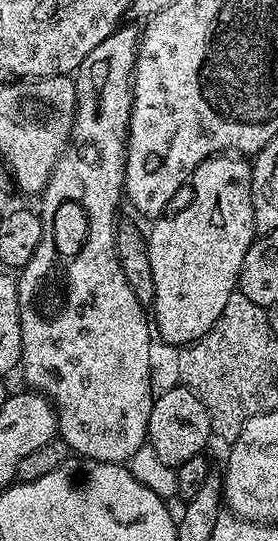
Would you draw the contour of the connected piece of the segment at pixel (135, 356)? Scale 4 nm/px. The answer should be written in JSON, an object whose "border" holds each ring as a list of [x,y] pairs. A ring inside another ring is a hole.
{"border":[[[119,26],[113,31],[78,67],[73,76],[74,88],[77,91],[78,108],[74,114],[74,128],[70,134],[70,143],[58,158],[54,172],[44,192],[46,208],[41,208],[42,236],[40,245],[36,245],[36,253],[32,253],[32,261],[21,268],[18,280],[18,300],[20,301],[20,333],[22,334],[22,362],[20,372],[27,379],[29,386],[40,395],[45,395],[54,404],[58,412],[58,435],[70,446],[75,456],[83,459],[95,459],[101,463],[129,464],[130,458],[141,447],[148,443],[148,421],[152,417],[152,405],[156,398],[156,390],[150,384],[150,335],[152,339],[152,323],[148,318],[147,308],[132,293],[132,285],[124,277],[122,261],[118,258],[118,240],[116,238],[116,222],[114,223],[114,206],[124,199],[124,184],[126,181],[126,134],[130,128],[130,114],[134,100],[134,62],[138,56],[139,28]]]}

